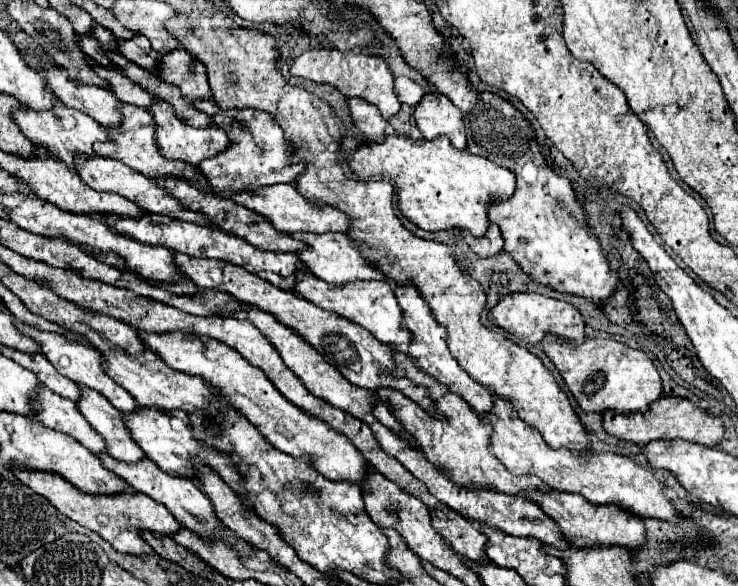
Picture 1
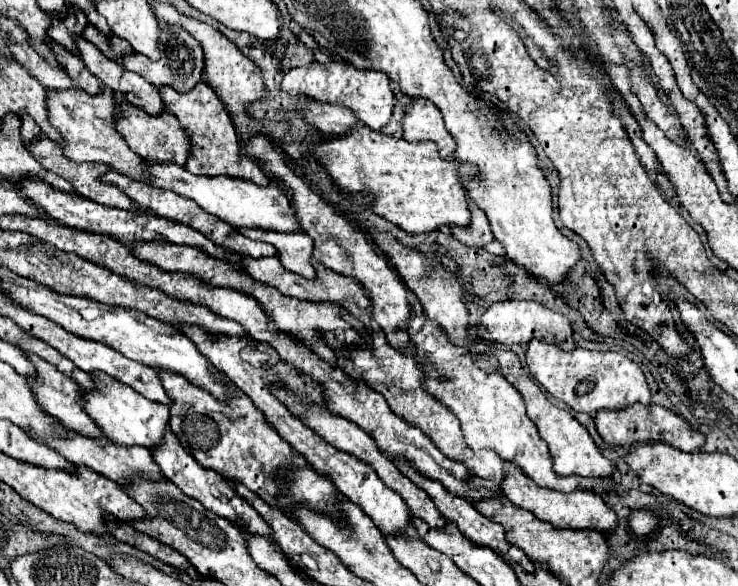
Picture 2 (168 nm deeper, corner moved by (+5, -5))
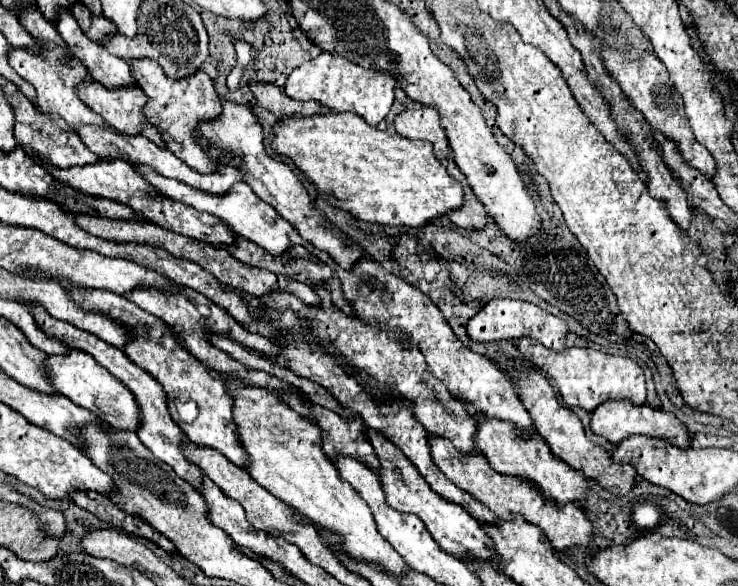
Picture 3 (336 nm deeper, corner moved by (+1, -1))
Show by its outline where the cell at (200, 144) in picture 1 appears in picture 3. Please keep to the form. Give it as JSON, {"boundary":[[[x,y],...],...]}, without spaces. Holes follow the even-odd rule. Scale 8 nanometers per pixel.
{"boundary":[[[88,81],[88,83],[80,83],[78,87],[76,87],[76,91],[78,91],[78,97],[94,111],[94,113],[98,113],[110,127],[116,127],[118,131],[122,131],[122,133],[128,133],[128,135],[144,135],[144,137],[148,137],[150,141],[154,141],[156,145],[160,145],[160,147],[166,147],[164,145],[164,141],[162,141],[162,137],[160,137],[160,133],[156,131],[156,127],[154,125],[150,125],[148,121],[146,121],[146,117],[144,117],[144,103],[146,103],[146,95],[138,89],[138,87],[120,87],[120,91],[112,91],[112,89],[108,89],[108,87],[104,87],[102,83],[96,83],[96,81]]]}

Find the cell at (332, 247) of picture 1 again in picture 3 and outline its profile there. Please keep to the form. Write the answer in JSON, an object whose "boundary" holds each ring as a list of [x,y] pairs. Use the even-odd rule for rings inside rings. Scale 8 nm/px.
{"boundary":[[[130,163],[144,179],[148,179],[148,183],[152,183],[152,187],[156,187],[156,191],[160,191],[162,195],[168,195],[170,199],[176,199],[180,203],[188,203],[190,207],[198,209],[198,211],[206,211],[210,215],[216,215],[218,219],[222,219],[234,233],[250,239],[252,243],[260,245],[262,249],[266,249],[270,255],[280,255],[284,251],[288,251],[290,247],[290,239],[288,233],[294,229],[286,219],[282,219],[274,207],[270,207],[268,203],[264,203],[262,199],[256,197],[256,193],[246,185],[246,183],[236,183],[236,187],[232,187],[232,191],[228,191],[228,195],[204,195],[204,191],[196,191],[196,187],[188,187],[186,183],[174,181],[174,179],[164,179],[162,175],[156,175],[156,171],[152,171],[150,167],[136,167],[136,163]]]}

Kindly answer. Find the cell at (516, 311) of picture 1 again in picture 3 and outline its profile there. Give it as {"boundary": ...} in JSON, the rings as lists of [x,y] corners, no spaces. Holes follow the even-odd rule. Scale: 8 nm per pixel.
{"boundary":[[[492,299],[488,301],[466,325],[466,333],[472,341],[478,343],[488,343],[488,341],[500,341],[500,339],[520,339],[520,337],[530,337],[540,341],[544,347],[552,351],[564,351],[566,349],[566,333],[568,327],[560,317],[554,317],[540,307],[524,301],[514,301],[514,299]]]}

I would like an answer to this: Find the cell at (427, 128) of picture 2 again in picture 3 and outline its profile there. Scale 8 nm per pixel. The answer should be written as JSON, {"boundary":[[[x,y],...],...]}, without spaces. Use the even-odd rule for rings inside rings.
{"boundary":[[[432,107],[404,109],[400,115],[396,115],[394,127],[402,137],[416,137],[430,141],[434,145],[436,159],[442,161],[448,157],[448,139],[440,125],[438,111],[432,111]]]}

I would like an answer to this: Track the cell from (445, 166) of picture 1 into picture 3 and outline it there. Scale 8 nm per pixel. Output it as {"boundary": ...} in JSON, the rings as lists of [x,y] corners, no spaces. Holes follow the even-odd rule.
{"boundary":[[[328,111],[326,115],[322,113],[316,113],[316,115],[288,115],[288,117],[282,117],[278,119],[278,123],[274,125],[274,137],[272,137],[272,149],[278,153],[278,155],[284,155],[288,159],[292,159],[296,163],[296,167],[314,183],[316,191],[320,195],[328,195],[332,193],[336,197],[334,205],[336,209],[344,209],[348,211],[350,215],[354,215],[356,219],[360,221],[366,221],[366,223],[380,223],[380,225],[406,225],[406,227],[420,227],[424,223],[430,223],[432,219],[456,209],[462,205],[464,201],[464,193],[462,193],[462,187],[456,179],[452,179],[448,175],[448,171],[444,169],[444,165],[434,157],[432,153],[432,143],[428,141],[410,141],[398,133],[388,133],[388,131],[380,131],[378,127],[372,127],[368,123],[364,123],[364,119],[360,119],[360,115],[352,115],[352,113],[338,113],[338,111]]]}

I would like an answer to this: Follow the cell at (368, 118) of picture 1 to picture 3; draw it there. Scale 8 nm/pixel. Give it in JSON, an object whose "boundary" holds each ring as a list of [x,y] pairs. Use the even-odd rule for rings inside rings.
{"boundary":[[[252,81],[248,83],[252,89],[256,103],[268,111],[272,111],[276,117],[286,117],[292,113],[302,113],[302,115],[316,115],[316,113],[326,113],[328,109],[322,107],[320,103],[314,101],[296,101],[284,95],[274,83],[264,83],[264,81]]]}

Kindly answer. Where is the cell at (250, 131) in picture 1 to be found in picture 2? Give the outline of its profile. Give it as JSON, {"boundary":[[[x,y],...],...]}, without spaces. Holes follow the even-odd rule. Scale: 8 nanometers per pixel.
{"boundary":[[[198,83],[188,93],[178,93],[170,87],[162,87],[160,95],[164,99],[166,109],[178,117],[180,125],[192,133],[192,155],[188,157],[188,163],[184,165],[194,175],[226,175],[226,177],[238,177],[244,181],[252,181],[260,187],[268,187],[270,179],[268,175],[258,167],[258,163],[246,155],[242,155],[242,147],[236,139],[232,119],[224,107],[224,103],[218,99],[218,95],[206,85]]]}

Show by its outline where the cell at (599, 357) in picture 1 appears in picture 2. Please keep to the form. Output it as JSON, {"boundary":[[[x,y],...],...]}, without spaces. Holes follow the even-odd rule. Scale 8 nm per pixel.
{"boundary":[[[530,341],[526,351],[526,363],[530,375],[556,399],[564,401],[578,413],[596,415],[600,409],[622,411],[634,403],[648,405],[650,389],[642,369],[616,351],[590,351],[590,349],[574,349],[564,351],[552,343]]]}

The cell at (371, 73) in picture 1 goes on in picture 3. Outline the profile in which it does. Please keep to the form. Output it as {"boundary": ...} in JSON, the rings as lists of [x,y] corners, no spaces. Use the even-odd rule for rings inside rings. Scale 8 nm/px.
{"boundary":[[[320,53],[316,59],[302,63],[290,73],[284,85],[284,93],[298,101],[318,101],[320,105],[334,111],[354,111],[366,123],[376,127],[388,115],[394,103],[394,85],[396,79],[390,73],[364,69],[340,55]]]}

